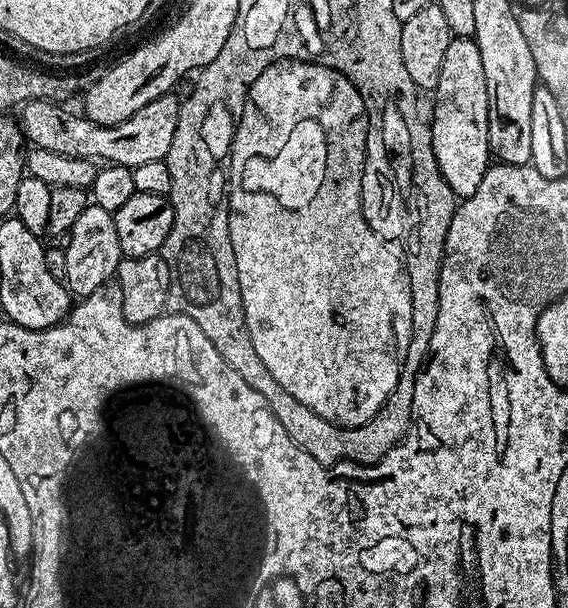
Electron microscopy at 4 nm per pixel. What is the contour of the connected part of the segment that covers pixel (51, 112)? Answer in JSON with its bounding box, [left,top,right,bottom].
[18,93,181,168]

